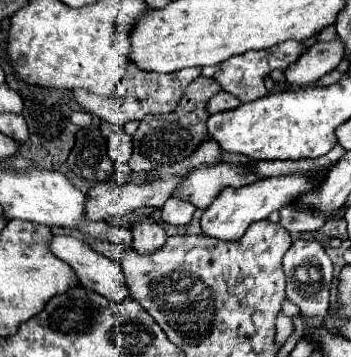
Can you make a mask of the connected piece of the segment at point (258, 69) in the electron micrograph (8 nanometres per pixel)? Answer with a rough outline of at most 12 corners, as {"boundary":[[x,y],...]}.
{"boundary":[[287,41],[221,63],[213,79],[239,101],[267,95],[263,79],[307,47]]}

